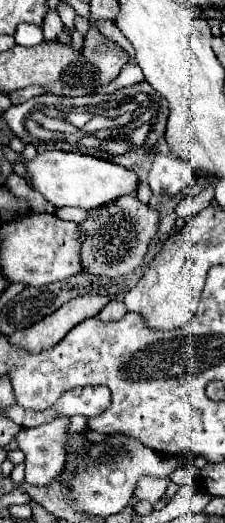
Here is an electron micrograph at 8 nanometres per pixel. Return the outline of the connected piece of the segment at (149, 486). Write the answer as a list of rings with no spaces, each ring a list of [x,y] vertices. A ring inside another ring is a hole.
[[[142,478],[138,482],[138,488],[136,488],[136,498],[156,502],[166,492],[168,482],[170,482],[168,478]]]

